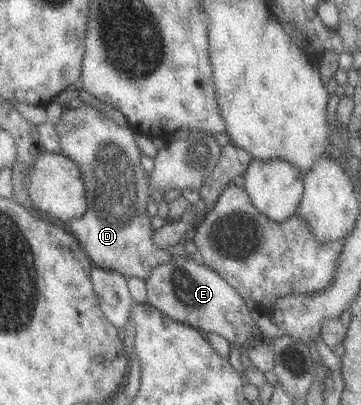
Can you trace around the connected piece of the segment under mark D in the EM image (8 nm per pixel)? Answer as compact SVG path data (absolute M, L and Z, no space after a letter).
M86 104L72 110L64 108L59 120L52 126L58 137L60 154L70 159L81 172L85 200L87 200L87 210L84 215L63 223L64 229L77 241L77 245L91 264L119 273L126 279L138 278L145 281L153 267L167 263L172 255L164 249L155 247L151 241L155 227L150 222L151 217L145 209L151 192L148 187L148 175L139 165L142 153L133 140L133 130L128 126L115 124L112 118L105 117L105 114Z

